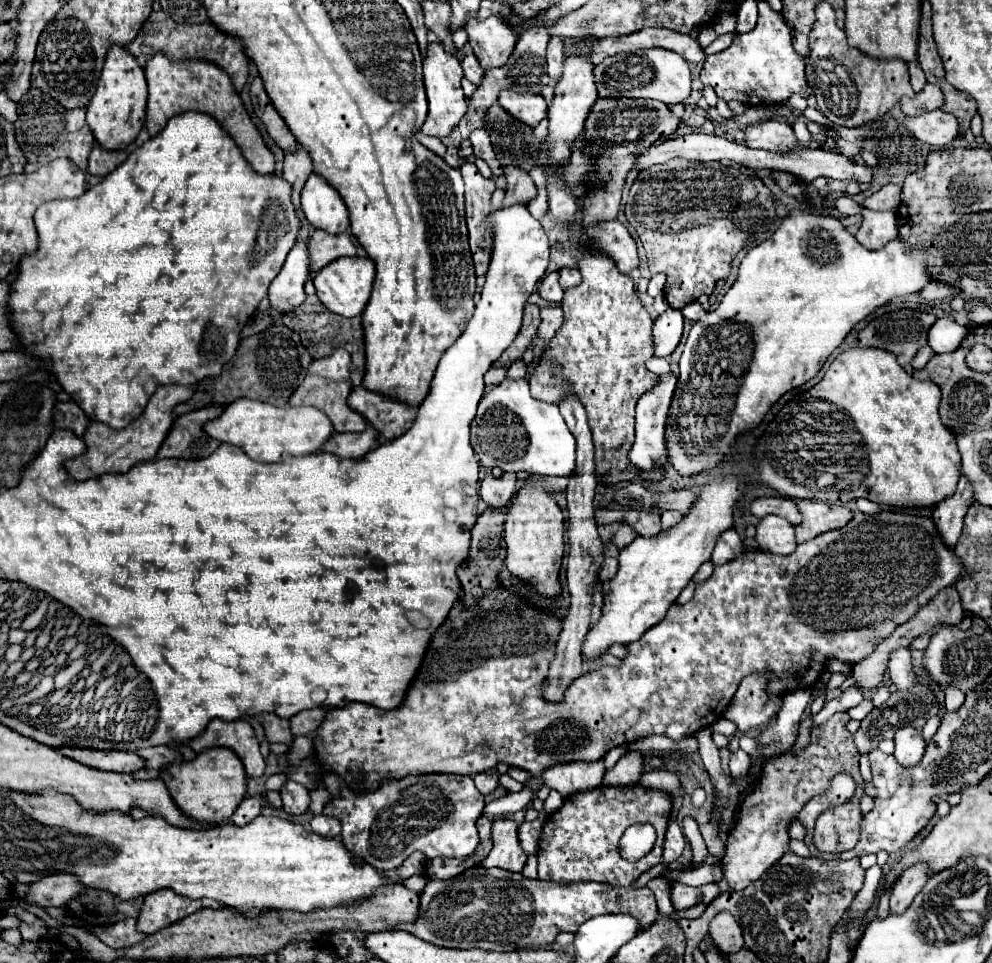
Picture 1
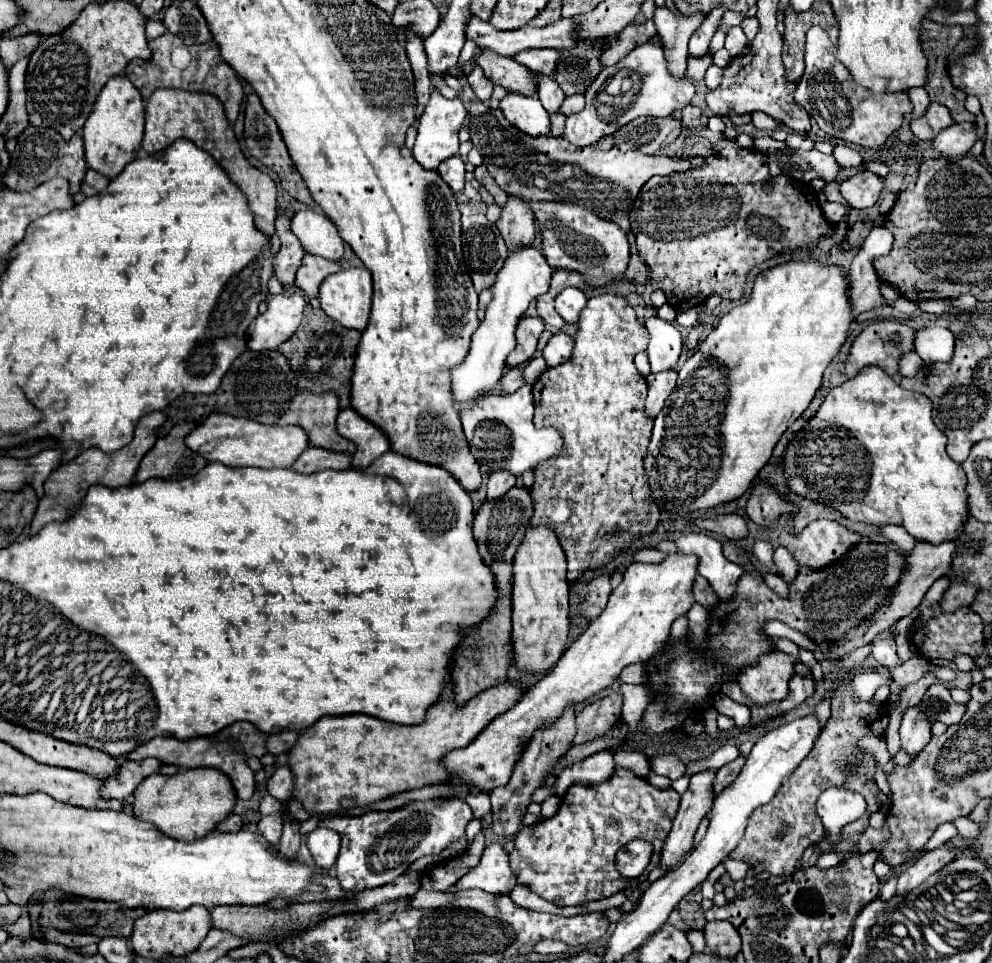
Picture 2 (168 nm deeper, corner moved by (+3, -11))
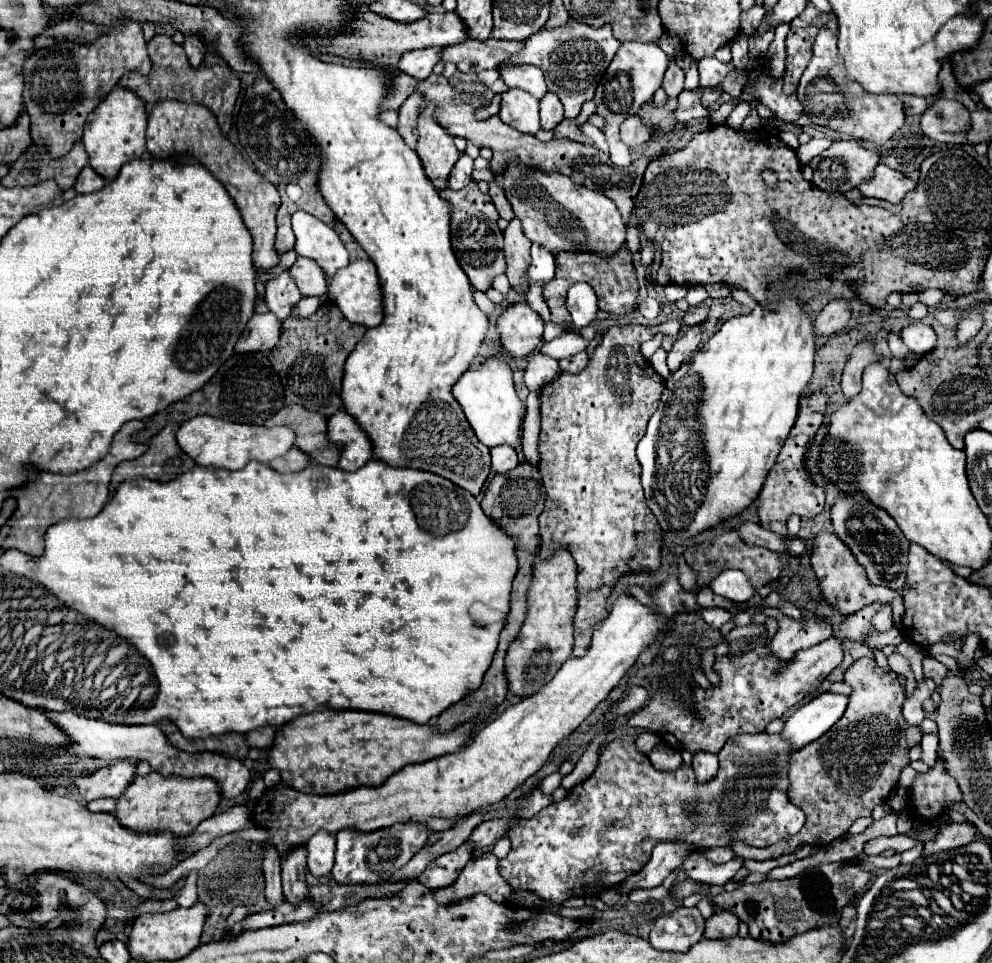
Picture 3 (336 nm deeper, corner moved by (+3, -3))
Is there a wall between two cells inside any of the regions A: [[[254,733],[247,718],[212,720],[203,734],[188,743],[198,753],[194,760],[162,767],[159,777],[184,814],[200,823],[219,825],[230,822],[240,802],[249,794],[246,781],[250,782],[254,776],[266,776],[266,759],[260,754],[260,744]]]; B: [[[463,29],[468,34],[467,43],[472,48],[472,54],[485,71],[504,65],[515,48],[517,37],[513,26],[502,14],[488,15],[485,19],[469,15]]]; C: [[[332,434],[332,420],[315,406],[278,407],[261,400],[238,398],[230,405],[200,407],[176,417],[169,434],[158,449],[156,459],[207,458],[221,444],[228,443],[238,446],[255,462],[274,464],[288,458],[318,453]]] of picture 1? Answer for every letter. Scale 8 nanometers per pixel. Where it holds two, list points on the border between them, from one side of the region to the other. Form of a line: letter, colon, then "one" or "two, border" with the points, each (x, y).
A: two, border (198, 753), (204, 748), (213, 746), (229, 747), (242, 762), (245, 773), (250, 779)
B: one
C: two, border (227, 405), (216, 417), (210, 419), (203, 428), (222, 443)

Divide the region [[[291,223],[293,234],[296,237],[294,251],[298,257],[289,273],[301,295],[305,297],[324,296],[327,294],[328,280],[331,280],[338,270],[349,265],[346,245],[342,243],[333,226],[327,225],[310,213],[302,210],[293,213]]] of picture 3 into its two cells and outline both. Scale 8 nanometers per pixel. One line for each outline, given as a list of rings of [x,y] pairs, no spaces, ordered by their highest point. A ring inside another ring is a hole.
[[[299,210],[291,216],[292,231],[296,237],[295,253],[314,259],[331,280],[334,274],[349,265],[349,254],[333,226],[318,217]]]
[[[298,256],[289,273],[301,295],[307,297],[327,294],[327,274],[314,259]]]

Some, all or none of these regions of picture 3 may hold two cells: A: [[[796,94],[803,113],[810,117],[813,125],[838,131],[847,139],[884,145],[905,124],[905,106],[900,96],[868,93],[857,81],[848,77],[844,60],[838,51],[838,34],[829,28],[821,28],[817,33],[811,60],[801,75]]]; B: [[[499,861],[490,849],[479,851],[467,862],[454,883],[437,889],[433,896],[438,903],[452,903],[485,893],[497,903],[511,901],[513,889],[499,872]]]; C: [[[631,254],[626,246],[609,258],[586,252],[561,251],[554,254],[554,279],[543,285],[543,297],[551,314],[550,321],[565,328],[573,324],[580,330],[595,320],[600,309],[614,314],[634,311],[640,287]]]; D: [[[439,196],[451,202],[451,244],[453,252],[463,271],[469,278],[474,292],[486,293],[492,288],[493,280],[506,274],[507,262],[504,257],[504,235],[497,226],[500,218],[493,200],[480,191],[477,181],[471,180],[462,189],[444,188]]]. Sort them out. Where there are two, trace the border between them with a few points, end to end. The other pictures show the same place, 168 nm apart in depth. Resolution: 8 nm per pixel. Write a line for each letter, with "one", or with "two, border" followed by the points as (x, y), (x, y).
A: one
B: one
C: two, border (599, 309), (594, 291), (583, 281), (575, 282), (566, 291), (564, 300), (572, 323)
D: one

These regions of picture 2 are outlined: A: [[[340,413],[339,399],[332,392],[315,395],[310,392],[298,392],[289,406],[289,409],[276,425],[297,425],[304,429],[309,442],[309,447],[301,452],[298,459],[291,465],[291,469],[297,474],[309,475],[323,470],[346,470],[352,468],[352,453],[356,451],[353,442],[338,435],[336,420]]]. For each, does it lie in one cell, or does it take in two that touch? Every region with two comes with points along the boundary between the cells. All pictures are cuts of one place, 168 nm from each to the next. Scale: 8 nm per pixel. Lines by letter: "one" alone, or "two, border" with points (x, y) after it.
A: two, border (309, 446), (318, 446), (340, 453), (351, 454)

